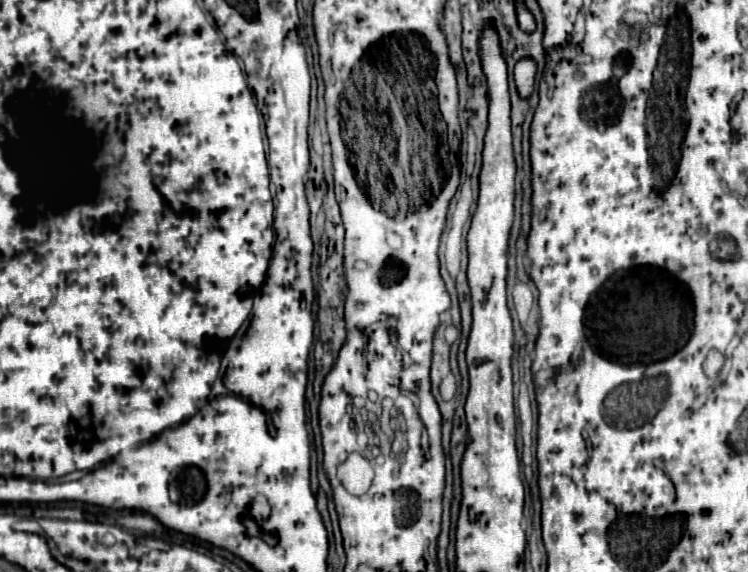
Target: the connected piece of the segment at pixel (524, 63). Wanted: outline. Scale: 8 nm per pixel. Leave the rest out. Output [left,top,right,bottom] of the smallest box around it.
[514,60,536,98]

